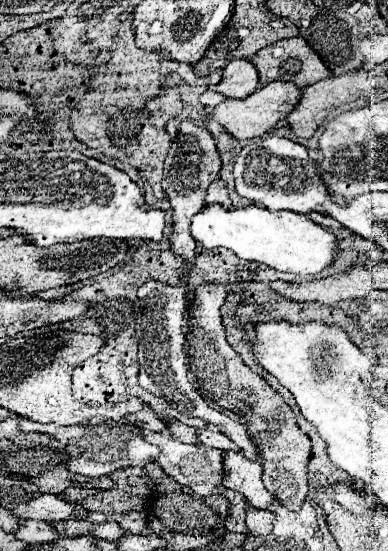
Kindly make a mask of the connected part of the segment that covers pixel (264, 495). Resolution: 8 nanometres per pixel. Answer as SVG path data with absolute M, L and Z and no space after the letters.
M224 452L224 478L222 484L240 492L248 504L266 510L272 502L272 494L262 484L262 466L256 460L248 460L240 452Z

